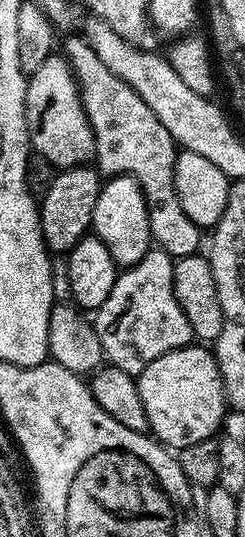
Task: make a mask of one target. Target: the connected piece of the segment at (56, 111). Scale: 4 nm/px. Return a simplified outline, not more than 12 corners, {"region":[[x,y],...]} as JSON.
{"region":[[66,55],[30,73],[27,139],[56,170],[95,155]]}

